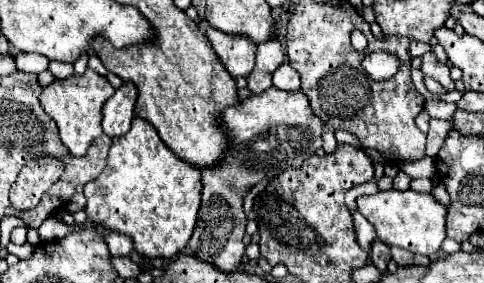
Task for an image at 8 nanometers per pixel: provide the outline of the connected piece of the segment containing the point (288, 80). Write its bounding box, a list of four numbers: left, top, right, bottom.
[272,64,300,92]

